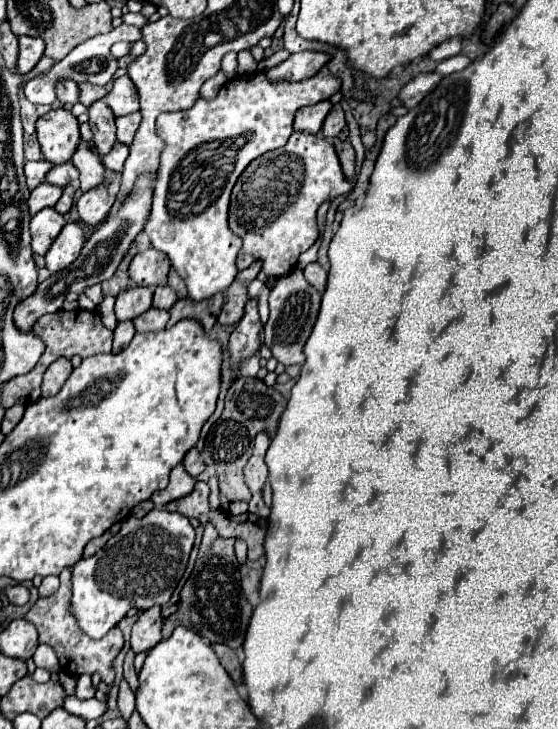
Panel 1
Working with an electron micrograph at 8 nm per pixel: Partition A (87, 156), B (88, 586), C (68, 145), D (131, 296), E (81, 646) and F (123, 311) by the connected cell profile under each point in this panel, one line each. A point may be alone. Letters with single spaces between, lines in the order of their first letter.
A
B
C
D F
E

